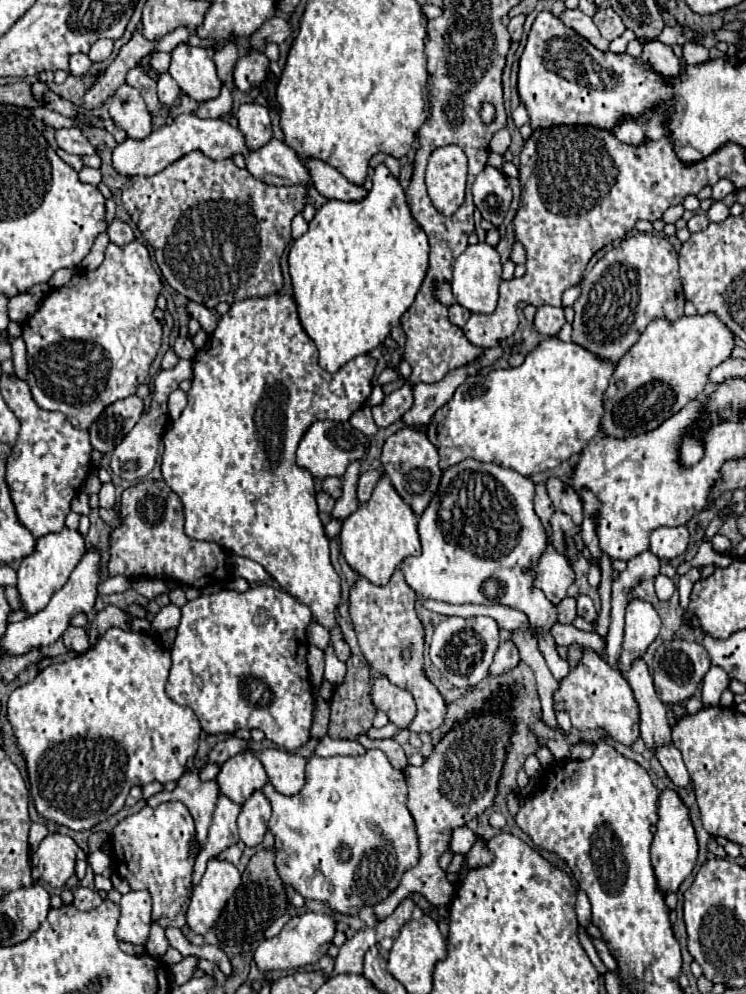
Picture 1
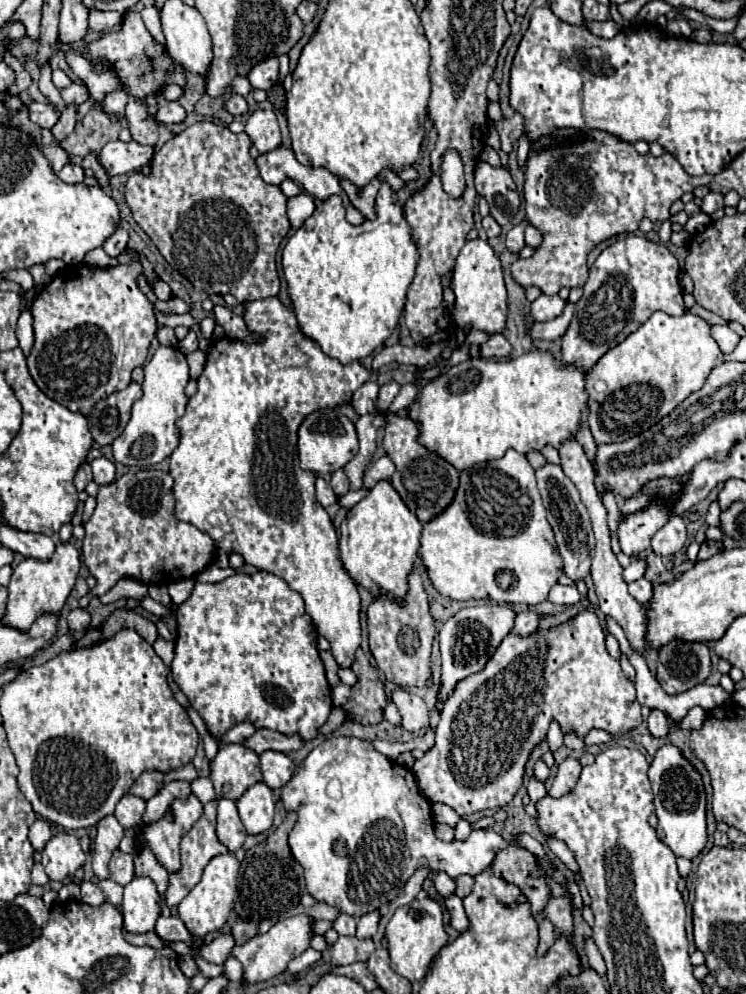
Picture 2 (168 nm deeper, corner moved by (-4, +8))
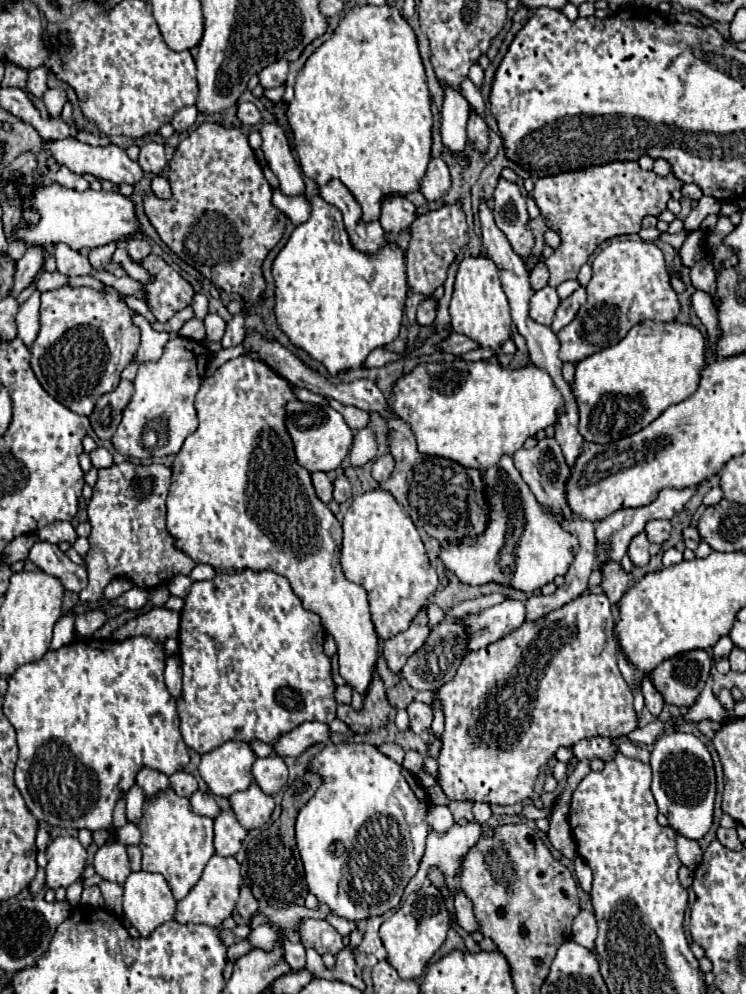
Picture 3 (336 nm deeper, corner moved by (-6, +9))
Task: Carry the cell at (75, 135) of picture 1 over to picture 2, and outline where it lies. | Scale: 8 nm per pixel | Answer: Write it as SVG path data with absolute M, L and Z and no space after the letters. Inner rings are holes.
M30 103L30 119L34 123L38 123L40 127L44 129L52 129L58 119L60 119L60 113L52 107L52 105L44 105L44 103Z

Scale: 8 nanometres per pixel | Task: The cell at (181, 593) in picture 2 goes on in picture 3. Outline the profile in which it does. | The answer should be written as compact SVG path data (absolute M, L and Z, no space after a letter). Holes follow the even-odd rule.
M176 576L176 578L168 584L168 590L170 590L172 596L186 598L188 592L190 592L190 586L192 586L192 578L190 578L190 576Z

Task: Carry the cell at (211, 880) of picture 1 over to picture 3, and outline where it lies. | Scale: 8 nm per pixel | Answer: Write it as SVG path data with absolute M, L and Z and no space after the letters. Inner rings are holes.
M214 854L208 860L198 884L178 902L174 920L180 924L220 926L224 918L232 916L232 910L234 910L236 900L238 900L240 884L242 884L242 876L240 876L240 864L236 862L236 858L224 858L224 856Z

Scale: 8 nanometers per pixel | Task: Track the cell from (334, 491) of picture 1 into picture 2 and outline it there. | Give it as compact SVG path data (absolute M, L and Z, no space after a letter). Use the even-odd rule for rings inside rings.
M338 469L338 471L332 473L332 481L330 481L330 485L332 485L332 489L334 489L334 493L336 493L338 497L342 497L344 493L350 491L348 477L346 477L346 473L344 473L342 469Z

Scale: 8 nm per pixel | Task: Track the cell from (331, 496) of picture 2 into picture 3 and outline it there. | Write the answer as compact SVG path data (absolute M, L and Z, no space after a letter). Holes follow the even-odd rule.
M312 472L312 484L316 490L316 496L328 504L332 500L332 482L328 480L328 476L324 472Z

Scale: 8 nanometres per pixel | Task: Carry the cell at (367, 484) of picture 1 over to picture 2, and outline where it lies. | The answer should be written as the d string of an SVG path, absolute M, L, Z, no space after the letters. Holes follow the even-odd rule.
M380 457L378 461L374 461L374 463L370 463L370 467L366 469L366 473L364 473L364 487L366 489L372 489L378 481L382 481L382 479L390 479L392 477L392 473L394 473L394 463L390 461L390 457Z

